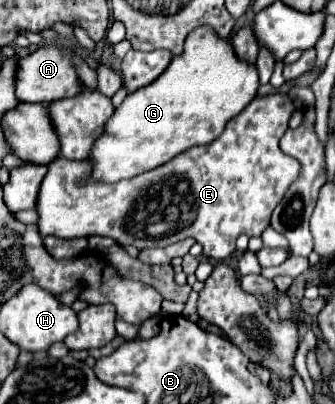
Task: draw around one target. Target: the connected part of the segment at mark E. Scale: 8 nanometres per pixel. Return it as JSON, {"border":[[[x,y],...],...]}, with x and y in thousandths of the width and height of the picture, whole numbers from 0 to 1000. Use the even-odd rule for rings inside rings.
{"border":[[[857,233],[761,243],[755,252],[737,257],[725,277],[713,277],[701,292],[690,292],[690,302],[678,302],[666,332],[630,356],[576,361],[540,376],[522,396],[504,396],[475,416],[457,416],[403,441],[361,446],[343,455],[278,450],[272,441],[248,450],[272,416],[260,396],[224,401],[224,396],[164,391],[146,406],[146,426],[122,450],[116,485],[104,500],[104,525],[116,530],[110,545],[116,579],[188,589],[188,594],[325,584],[367,614],[403,609],[415,619],[469,614],[469,609],[487,614],[570,584],[606,609],[612,634],[648,644],[678,639],[696,624],[713,579],[779,584],[779,574],[803,559],[809,525],[845,490],[869,446],[887,446],[893,401],[857,386],[833,366],[833,347],[857,322],[869,277],[875,277],[875,252],[863,248]],[[236,446],[248,450],[248,460],[230,455]]]}

